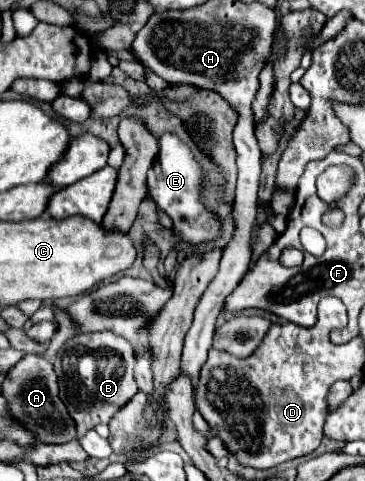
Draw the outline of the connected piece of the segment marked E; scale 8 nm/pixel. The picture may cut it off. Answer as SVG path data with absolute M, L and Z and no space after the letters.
M164 134L160 138L160 152L156 158L154 172L148 172L148 190L160 210L164 210L172 218L172 230L180 240L200 244L206 240L214 240L220 234L218 218L208 212L200 202L200 168L188 150L188 146L174 134Z

